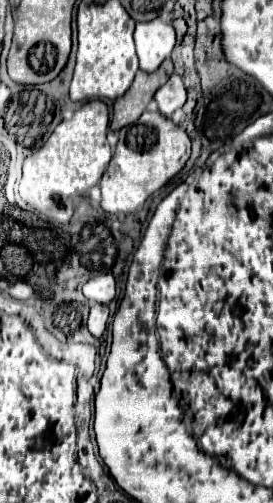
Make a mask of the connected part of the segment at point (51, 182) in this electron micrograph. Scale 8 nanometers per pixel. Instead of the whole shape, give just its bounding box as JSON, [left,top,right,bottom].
[18,101,112,223]

